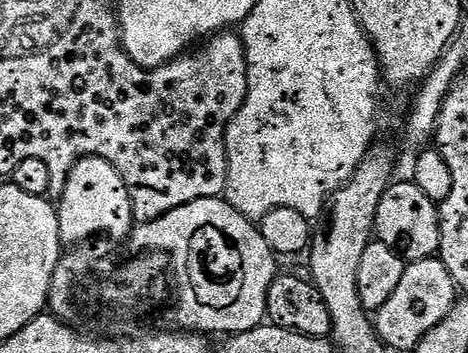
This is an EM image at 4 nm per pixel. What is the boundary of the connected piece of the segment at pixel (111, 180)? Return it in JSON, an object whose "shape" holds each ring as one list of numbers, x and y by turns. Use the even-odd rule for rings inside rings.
{"shape":[[90,155,77,161,67,174,67,184,58,200,59,233,64,240,87,239,90,235,108,235,111,239,126,240,136,226,135,210,123,175,109,161]]}

